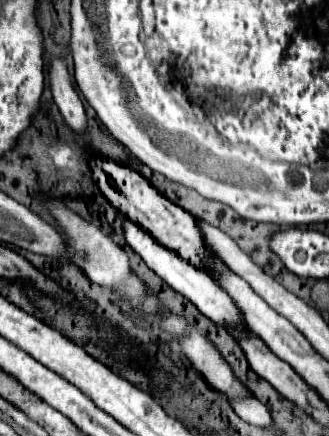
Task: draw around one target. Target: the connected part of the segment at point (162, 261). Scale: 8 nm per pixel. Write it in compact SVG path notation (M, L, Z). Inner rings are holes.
M120 215L120 219L122 219L122 229L124 229L126 243L142 257L142 261L144 261L168 287L172 287L176 293L184 295L192 305L196 305L198 311L202 311L202 313L204 313L206 317L210 317L214 323L218 323L218 325L234 323L234 325L240 325L240 327L246 329L246 323L242 321L240 311L236 309L236 305L232 303L232 299L224 293L224 289L220 291L220 287L216 287L216 283L212 283L212 279L210 279L204 271L192 267L186 259L180 259L180 255L176 255L176 251L168 251L168 247L156 243L156 239L152 239L152 235L148 235L148 231L144 231L140 225L132 223L130 219L126 219L126 217L122 217L122 215Z

